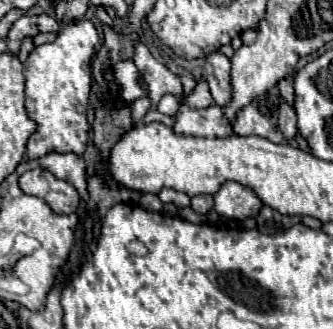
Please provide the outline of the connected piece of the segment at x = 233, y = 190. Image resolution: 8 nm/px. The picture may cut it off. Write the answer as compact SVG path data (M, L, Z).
M226 182L218 194L214 194L214 210L228 220L246 220L260 214L264 206L256 192L238 182Z

